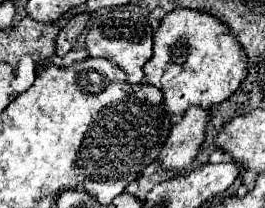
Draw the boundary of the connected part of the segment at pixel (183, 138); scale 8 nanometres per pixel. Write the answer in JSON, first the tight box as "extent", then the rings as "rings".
{"extent":[160,107,210,169],"rings":[[[190,107],[184,119],[176,123],[166,139],[160,155],[160,163],[166,169],[186,169],[198,155],[208,127],[210,111],[202,107]]]}

